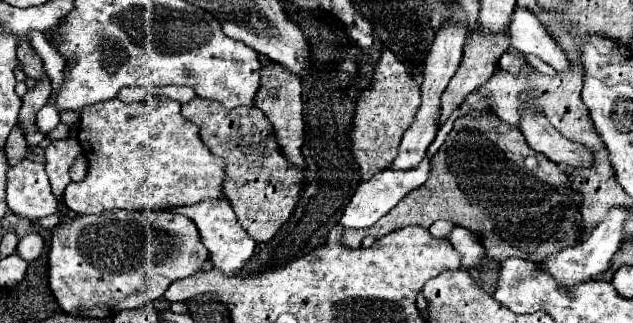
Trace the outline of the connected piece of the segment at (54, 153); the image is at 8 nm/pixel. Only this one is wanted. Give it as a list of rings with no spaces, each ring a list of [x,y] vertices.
[[[67,137],[63,141],[51,141],[49,147],[45,149],[45,159],[47,159],[45,170],[49,183],[51,183],[51,189],[58,201],[58,216],[69,211],[62,203],[63,192],[65,187],[71,183],[69,167],[81,153],[83,153],[81,145],[73,137]]]

